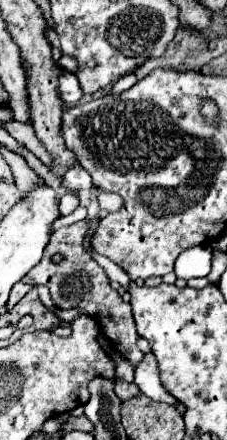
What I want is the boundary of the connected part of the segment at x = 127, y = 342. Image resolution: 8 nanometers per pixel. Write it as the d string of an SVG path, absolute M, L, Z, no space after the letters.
M77 222L67 228L59 228L51 234L51 240L47 244L47 250L41 258L41 262L29 270L29 278L33 284L45 284L51 292L51 300L55 308L69 310L77 308L81 314L87 314L97 320L101 334L109 340L113 350L127 358L131 364L141 362L143 352L137 348L139 334L135 330L135 320L131 314L131 306L121 300L121 296L109 286L109 278L105 270L93 262L91 254L83 248L83 238L87 234L89 226L87 222Z

